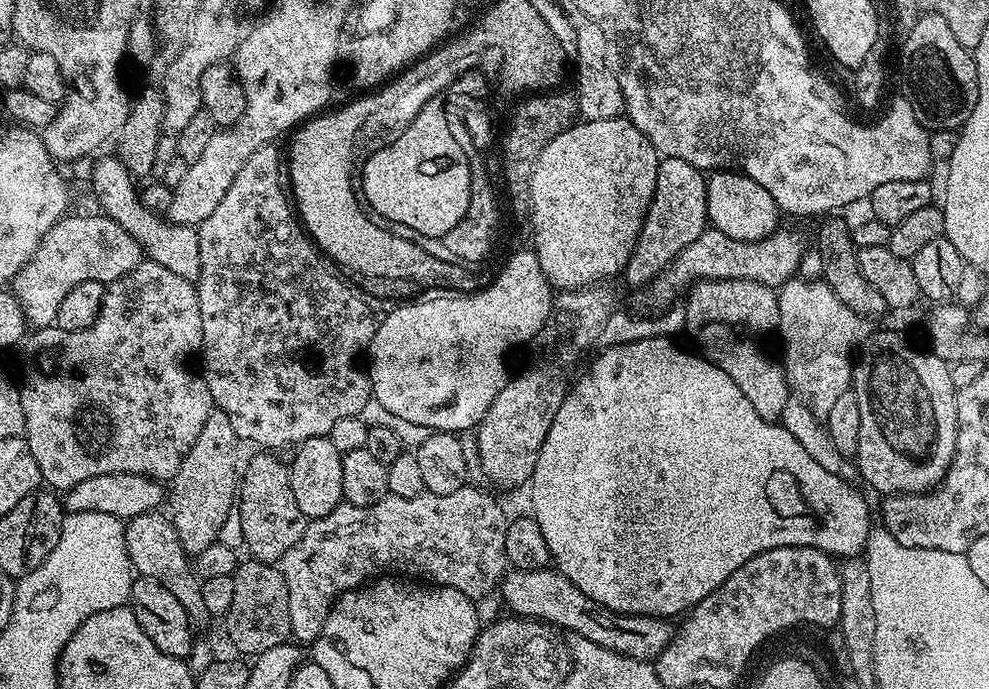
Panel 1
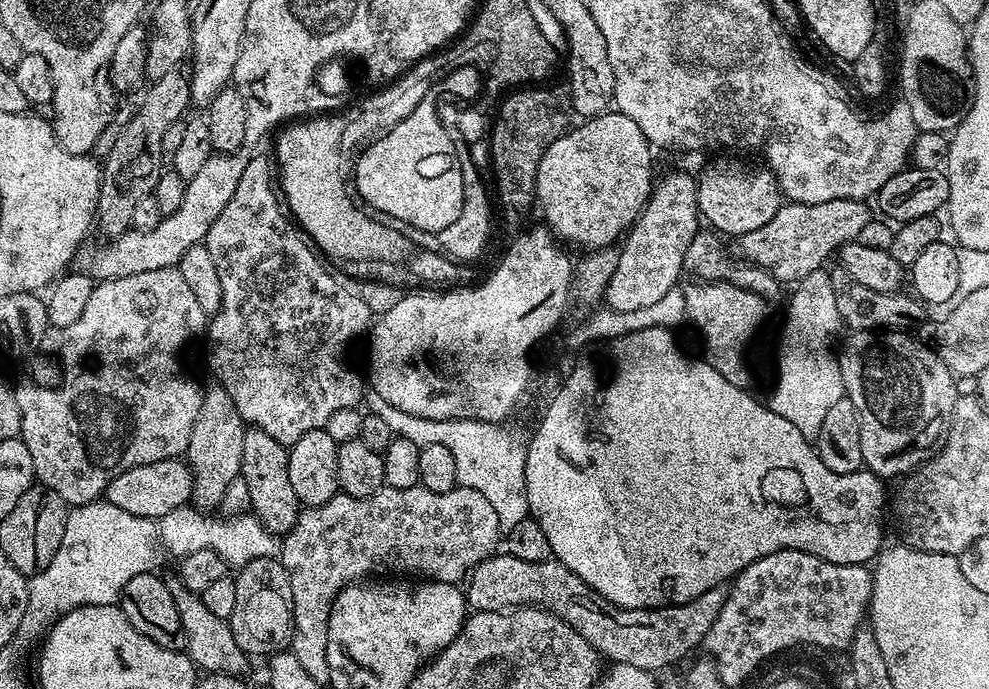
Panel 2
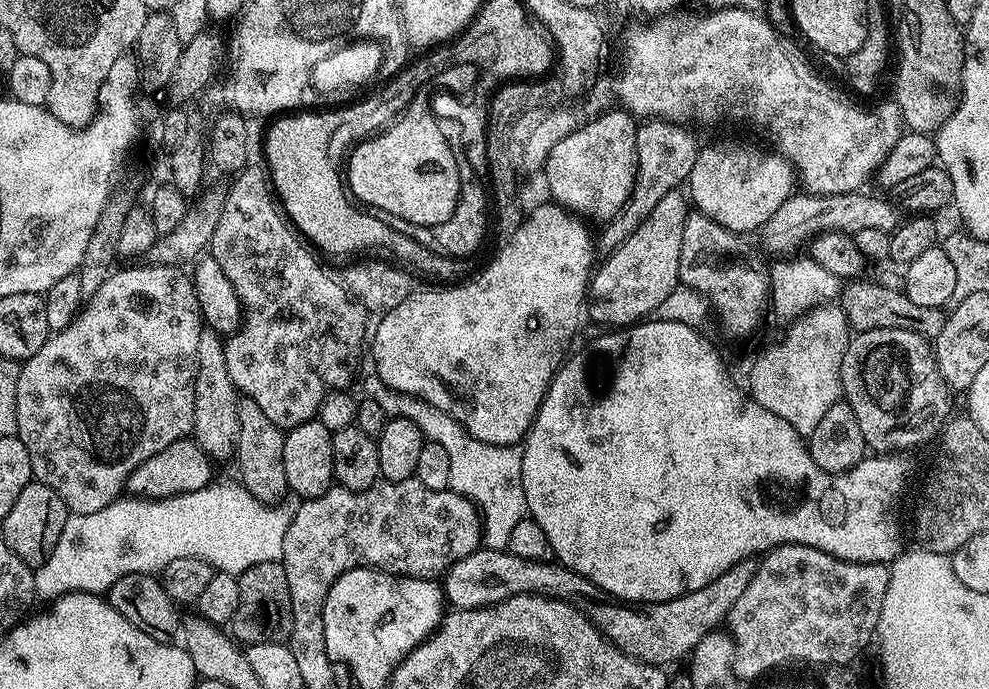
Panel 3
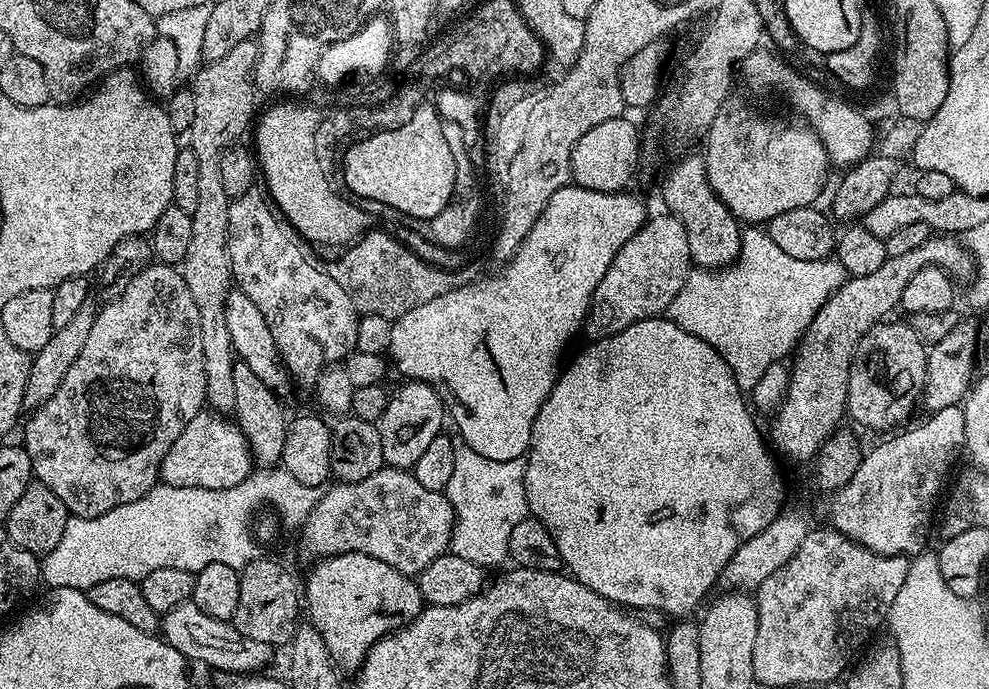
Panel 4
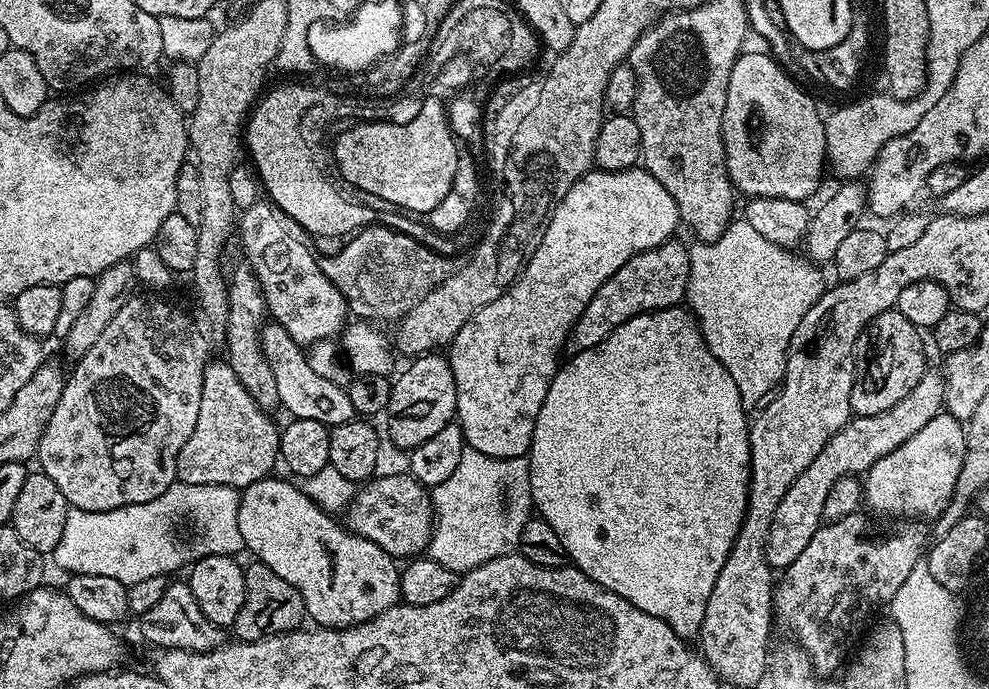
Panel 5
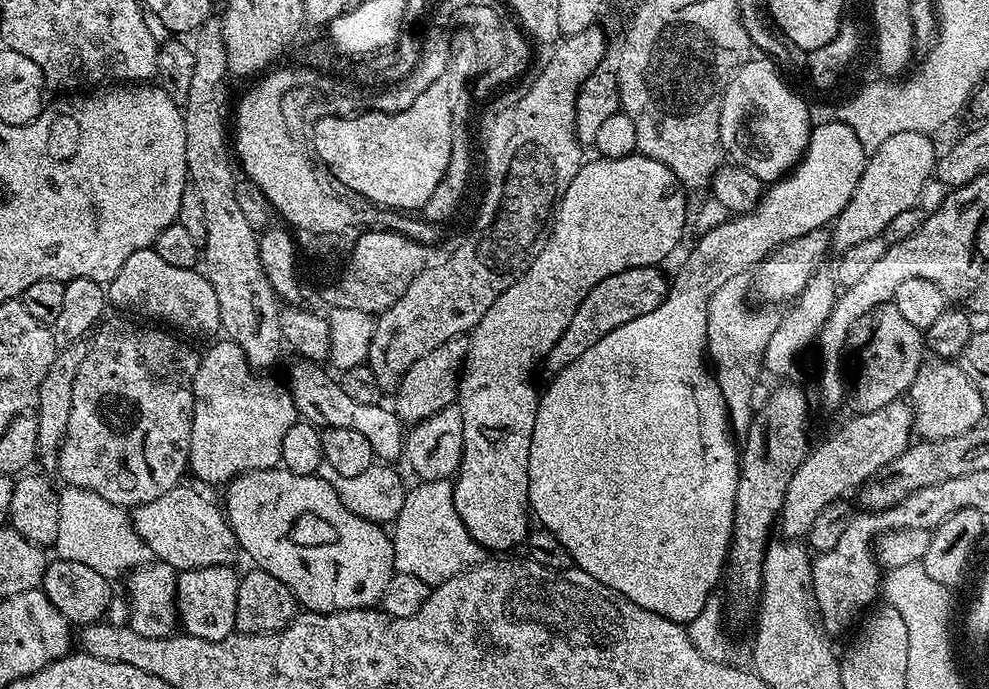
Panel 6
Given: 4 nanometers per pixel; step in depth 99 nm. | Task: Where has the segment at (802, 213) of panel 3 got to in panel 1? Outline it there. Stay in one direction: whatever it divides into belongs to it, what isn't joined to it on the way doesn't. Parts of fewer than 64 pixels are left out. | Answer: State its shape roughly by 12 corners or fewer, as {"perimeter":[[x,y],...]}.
{"perimeter":[[711,226],[675,256],[631,307],[659,314],[698,280],[757,280],[799,273],[802,233],[777,227],[735,240]]}

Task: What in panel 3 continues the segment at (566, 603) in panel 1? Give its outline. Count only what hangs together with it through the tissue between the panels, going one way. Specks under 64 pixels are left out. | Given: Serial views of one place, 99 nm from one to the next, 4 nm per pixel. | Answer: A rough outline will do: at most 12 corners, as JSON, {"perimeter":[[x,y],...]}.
{"perimeter":[[480,546],[442,577],[453,609],[530,592],[586,613],[628,656],[669,666],[727,621],[757,567],[670,602],[611,596],[559,562]]}

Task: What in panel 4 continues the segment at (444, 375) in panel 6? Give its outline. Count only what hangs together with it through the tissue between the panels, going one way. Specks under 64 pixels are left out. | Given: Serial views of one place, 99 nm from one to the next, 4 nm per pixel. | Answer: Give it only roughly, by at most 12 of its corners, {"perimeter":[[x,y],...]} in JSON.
{"perimeter":[[404,382],[378,421],[382,458],[415,469],[441,435],[435,388]]}

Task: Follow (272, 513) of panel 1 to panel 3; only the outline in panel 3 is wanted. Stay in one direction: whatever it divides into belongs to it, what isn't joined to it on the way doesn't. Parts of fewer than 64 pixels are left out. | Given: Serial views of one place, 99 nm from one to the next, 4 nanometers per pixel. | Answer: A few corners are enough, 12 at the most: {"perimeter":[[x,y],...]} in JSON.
{"perimeter":[[241,399],[234,461],[264,504],[289,495],[284,432]]}

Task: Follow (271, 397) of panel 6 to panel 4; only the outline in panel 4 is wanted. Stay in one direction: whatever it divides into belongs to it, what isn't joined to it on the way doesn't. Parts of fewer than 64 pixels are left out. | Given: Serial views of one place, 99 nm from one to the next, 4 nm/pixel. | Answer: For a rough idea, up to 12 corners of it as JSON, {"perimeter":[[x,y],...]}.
{"perimeter":[[201,410],[162,458],[160,480],[226,490],[253,470],[240,425]]}

